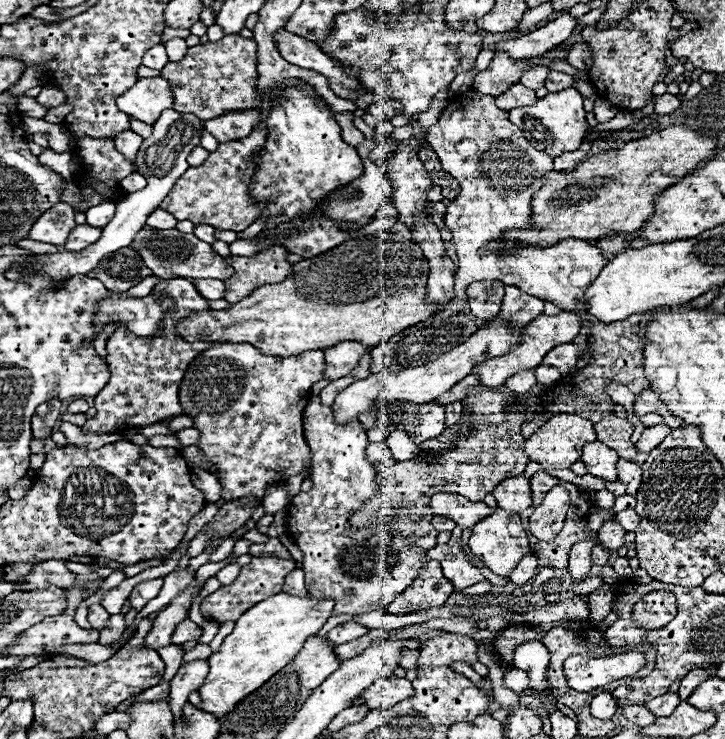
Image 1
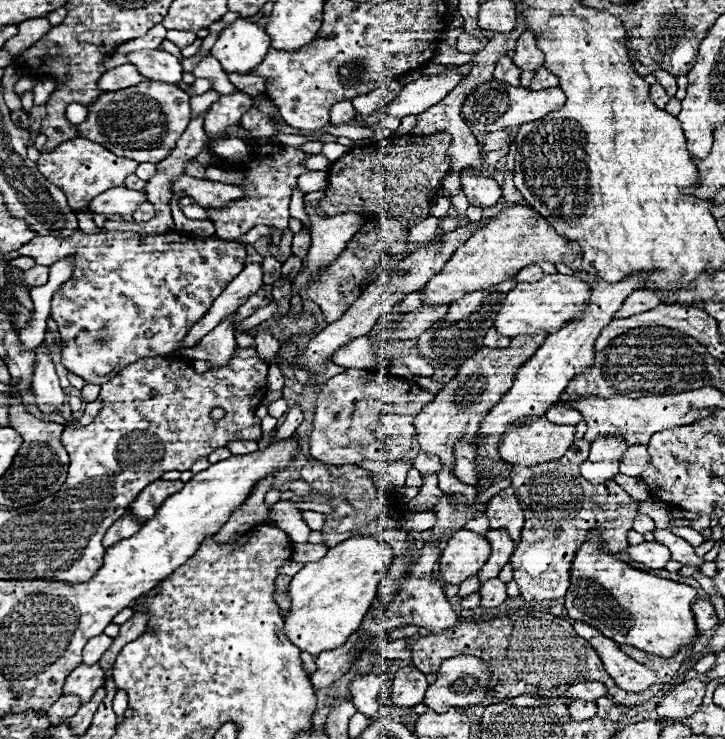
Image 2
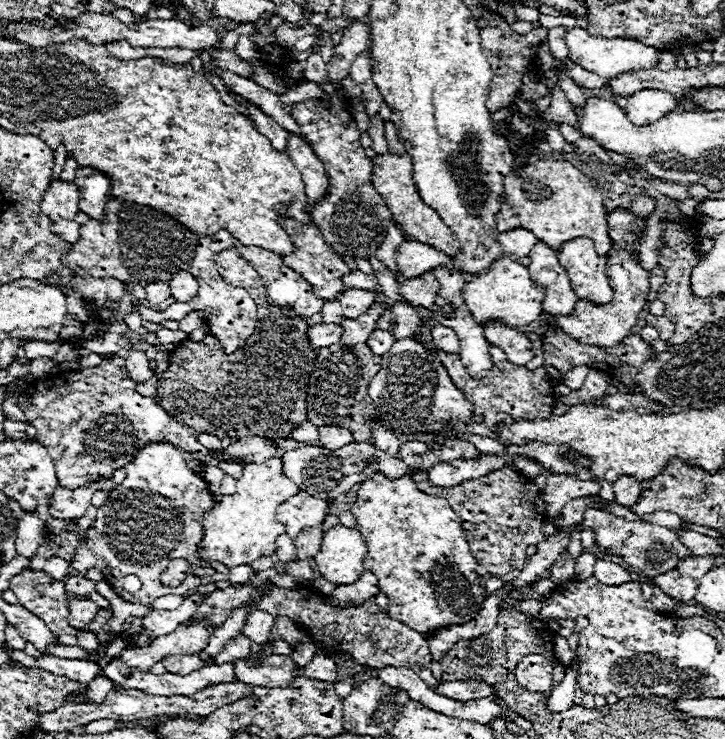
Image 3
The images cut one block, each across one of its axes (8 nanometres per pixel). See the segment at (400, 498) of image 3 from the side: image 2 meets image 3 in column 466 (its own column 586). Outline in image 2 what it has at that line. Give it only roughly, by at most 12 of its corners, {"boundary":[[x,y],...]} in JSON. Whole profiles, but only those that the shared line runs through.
{"boundary":[[592,532],[566,608],[672,658],[698,642],[696,588],[634,570]]}

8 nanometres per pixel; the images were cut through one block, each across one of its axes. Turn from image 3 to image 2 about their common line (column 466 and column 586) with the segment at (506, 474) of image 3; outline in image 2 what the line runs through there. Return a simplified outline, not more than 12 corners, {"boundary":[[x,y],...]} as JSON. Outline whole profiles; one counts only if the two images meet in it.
{"boundary":[[590,442],[514,466],[524,528],[508,564],[526,602],[566,594],[592,530],[628,548],[638,502],[586,482]]}

